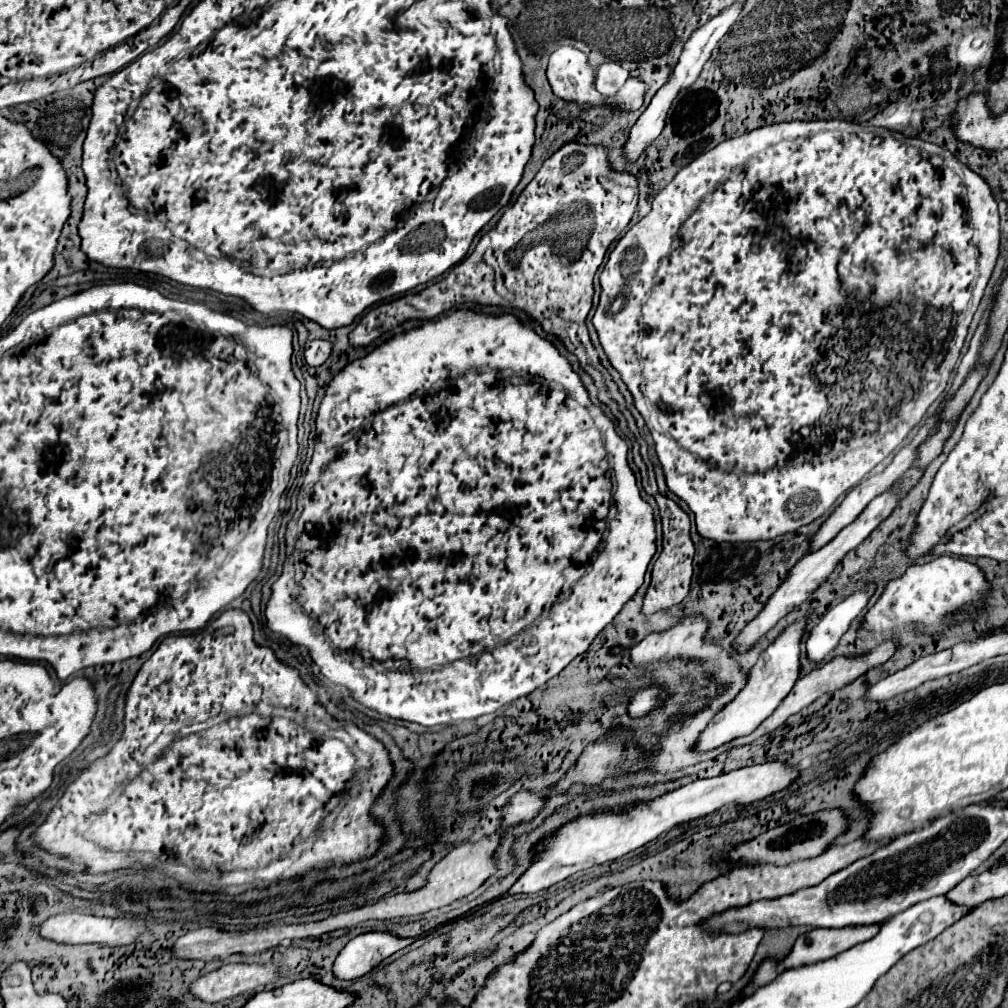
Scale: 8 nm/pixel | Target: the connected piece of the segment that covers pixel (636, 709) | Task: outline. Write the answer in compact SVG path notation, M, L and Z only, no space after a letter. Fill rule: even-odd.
M652 687L652 689L642 689L642 691L638 691L638 693L634 695L630 707L628 707L630 715L632 715L632 717L640 717L640 715L648 713L648 711L656 705L658 697L660 697L660 689L654 689L654 687Z

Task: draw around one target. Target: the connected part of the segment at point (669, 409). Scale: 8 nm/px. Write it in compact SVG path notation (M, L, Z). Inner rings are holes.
M790 121L790 123L774 123L774 125L766 125L766 127L758 127L750 133L732 137L722 141L720 145L716 145L714 149L698 155L690 165L686 165L684 169L680 169L676 173L676 177L654 197L652 201L652 211L642 217L636 225L632 225L626 235L616 243L616 247L610 253L610 259L600 275L600 285L602 285L602 293L600 293L600 305L594 313L594 327L598 331L602 349L610 361L610 365L620 373L622 381L626 383L628 391L632 393L634 405L640 411L640 415L644 417L652 439L656 443L656 453L664 471L664 479L668 489L678 495L682 501L686 501L686 505L690 507L690 511L696 517L696 527L698 533L706 539L714 539L716 543L744 543L760 541L760 539L774 539L782 533L790 533L800 529L802 525L808 525L810 521L822 517L840 495L848 493L852 487L856 487L882 459L886 459L896 447L902 445L902 441L906 439L906 435L920 423L920 419L924 417L924 413L928 411L928 407L942 395L942 391L946 389L946 383L950 379L950 373L956 367L956 361L960 357L970 321L974 311L980 305L980 299L984 295L986 283L990 279L990 273L996 265L998 259L998 245L1000 245L1000 219L998 219L998 203L994 201L986 181L982 181L980 175L972 173L970 169L966 169L966 165L962 165L948 149L942 149L934 143L922 141L922 139L910 139L904 137L898 131L890 131L884 127L876 127L876 129L864 129L862 125L856 123L846 123L846 121ZM628 321L628 351L626 351L626 335L624 335L624 325Z

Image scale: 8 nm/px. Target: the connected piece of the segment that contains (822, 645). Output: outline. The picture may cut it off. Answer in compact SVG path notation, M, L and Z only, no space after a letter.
M868 585L860 589L858 593L850 595L836 607L828 609L828 613L820 619L820 623L810 631L810 637L806 641L808 659L812 663L820 663L840 641L840 637L848 631L848 625L852 619L866 607L870 595L874 593L874 587Z

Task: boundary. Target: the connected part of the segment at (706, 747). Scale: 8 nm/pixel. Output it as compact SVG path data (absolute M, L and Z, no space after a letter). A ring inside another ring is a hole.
M800 619L794 625L790 625L760 655L758 663L748 673L746 685L740 689L740 693L710 719L710 723L706 725L704 731L700 731L700 735L696 737L696 745L694 745L696 751L710 751L736 737L750 735L776 709L776 705L780 705L780 701L790 693L790 689L794 687L794 683L798 679L798 667L800 667L798 657L800 657L800 639L802 639L802 631L804 631L804 623L806 621Z

